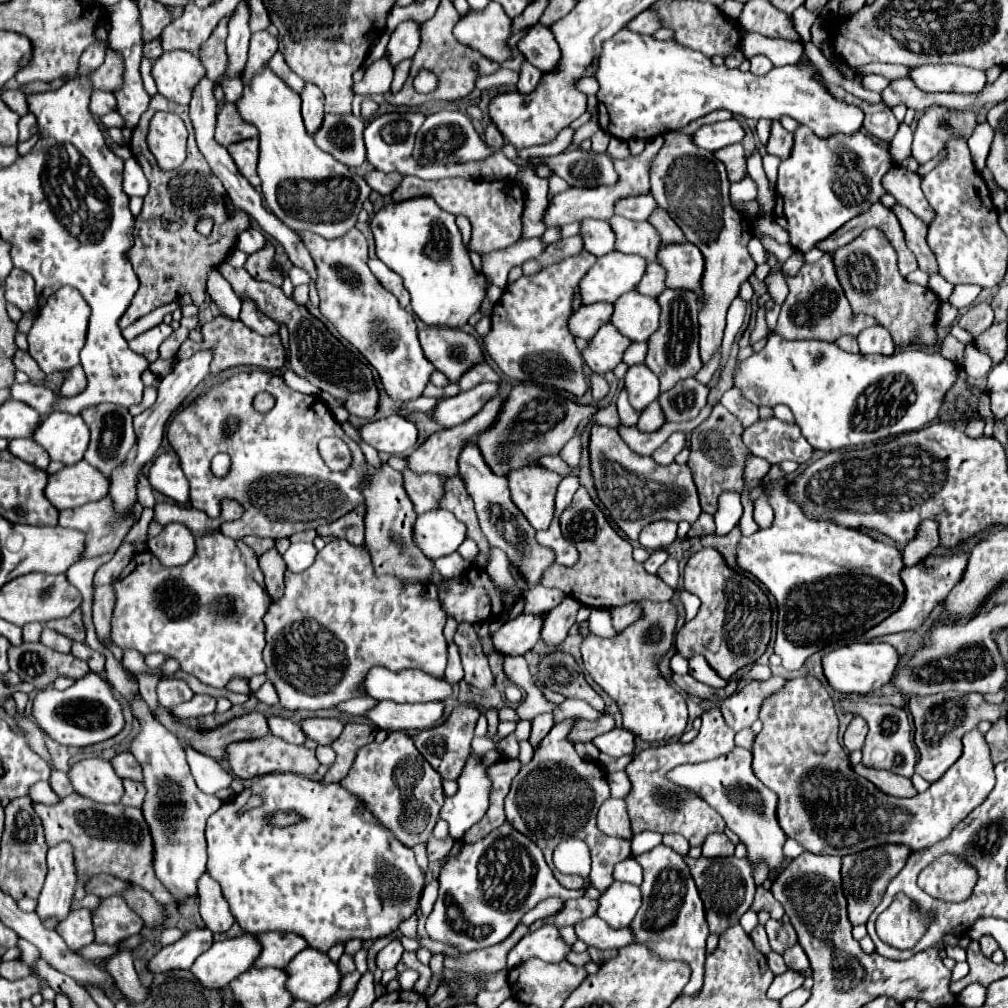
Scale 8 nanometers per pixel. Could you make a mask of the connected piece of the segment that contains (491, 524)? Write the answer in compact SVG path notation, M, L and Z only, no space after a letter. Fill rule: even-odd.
M467 441L467 445L463 445L463 449L461 449L459 475L463 477L463 483L467 485L467 493L471 495L471 499L475 503L477 519L479 519L479 525L481 525L483 535L487 537L489 545L503 549L507 553L507 557L511 559L511 563L523 571L523 577L527 579L527 583L531 587L539 585L539 579L541 579L543 571L549 565L553 565L555 555L551 553L551 549L545 549L545 547L537 545L535 529L529 525L529 521L519 513L519 509L511 501L511 493L507 489L507 479L497 477L487 467L487 463L483 461L479 449L471 441Z

